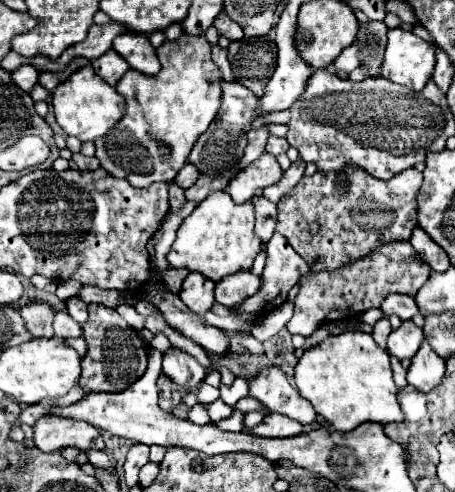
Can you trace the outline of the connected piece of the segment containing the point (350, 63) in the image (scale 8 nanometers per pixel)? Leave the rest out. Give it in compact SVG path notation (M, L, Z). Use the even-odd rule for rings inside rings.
M353 44L351 48L347 48L345 50L345 54L343 56L339 56L335 62L333 62L333 66L335 66L335 70L337 72L353 72L357 66L359 66L359 58L357 58L357 46Z

